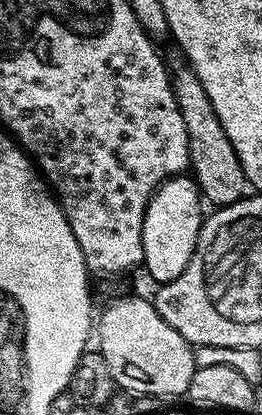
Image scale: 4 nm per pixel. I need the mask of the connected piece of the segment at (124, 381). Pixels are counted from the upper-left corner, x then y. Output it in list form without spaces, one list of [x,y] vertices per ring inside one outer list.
[[[125,296],[115,301],[102,316],[100,313],[95,340],[101,343],[101,357],[107,362],[118,389],[166,398],[184,397],[188,393],[195,371],[194,349],[159,318],[152,299]]]

